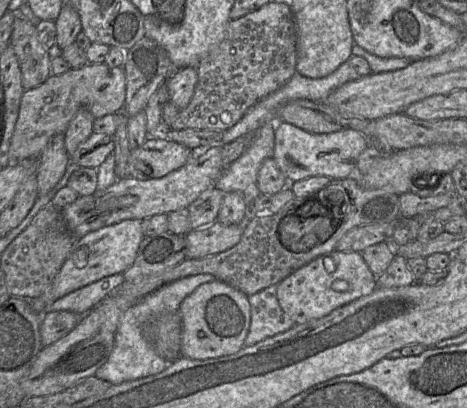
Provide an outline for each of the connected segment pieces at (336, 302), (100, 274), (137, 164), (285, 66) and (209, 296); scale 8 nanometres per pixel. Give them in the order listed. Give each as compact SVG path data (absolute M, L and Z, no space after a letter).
M334 249L328 256L335 264L333 272L326 271L324 260L327 255L322 255L278 283L278 302L296 324L323 318L335 309L371 294L377 288L377 277L365 263L361 253L341 252Z
M123 220L120 223L89 232L78 239L51 285L38 298L27 299L32 307L37 312L44 313L57 299L102 278L128 270L133 265L140 244L145 237L142 231L142 221Z
M148 137L142 146L130 151L129 175L138 180L162 178L184 166L193 155L194 151L180 143L166 138Z
M269 2L261 8L235 20L230 20L224 38L197 66L198 81L191 101L180 110L171 130L200 129L224 132L232 128L246 111L259 100L282 87L296 70L297 34L291 6Z
M214 280L200 285L181 303L181 356L189 359L210 359L232 355L245 346L251 324L248 296L231 285Z

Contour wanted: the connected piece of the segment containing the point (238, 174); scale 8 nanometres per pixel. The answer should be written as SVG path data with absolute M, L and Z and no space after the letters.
M268 122L254 132L248 148L225 167L214 185L215 188L223 193L240 192L248 203L261 194L257 183L258 172L265 159L273 158L275 125L274 122Z

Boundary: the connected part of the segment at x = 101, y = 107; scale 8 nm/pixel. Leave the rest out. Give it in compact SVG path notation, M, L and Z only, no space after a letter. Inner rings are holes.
M87 63L82 68L70 68L60 75L51 74L38 87L23 92L19 115L9 145L10 163L23 159L39 158L49 140L64 133L69 122L82 108L86 108L94 119L123 110L126 98L126 74L123 67L109 67Z

